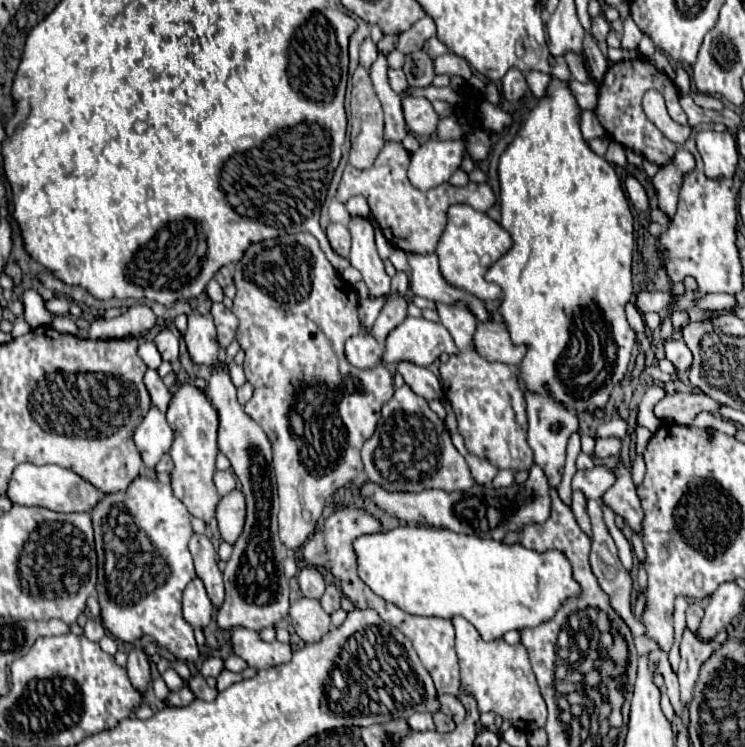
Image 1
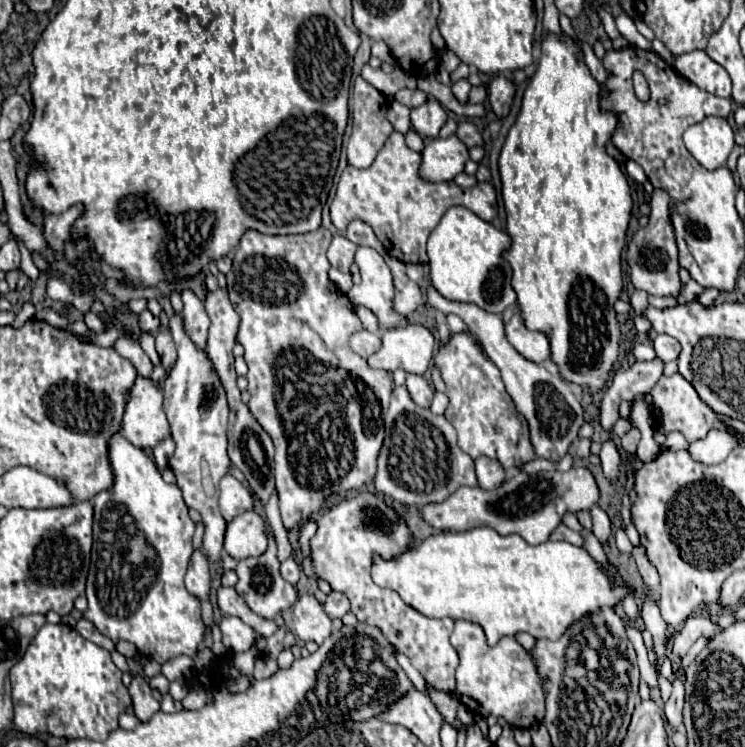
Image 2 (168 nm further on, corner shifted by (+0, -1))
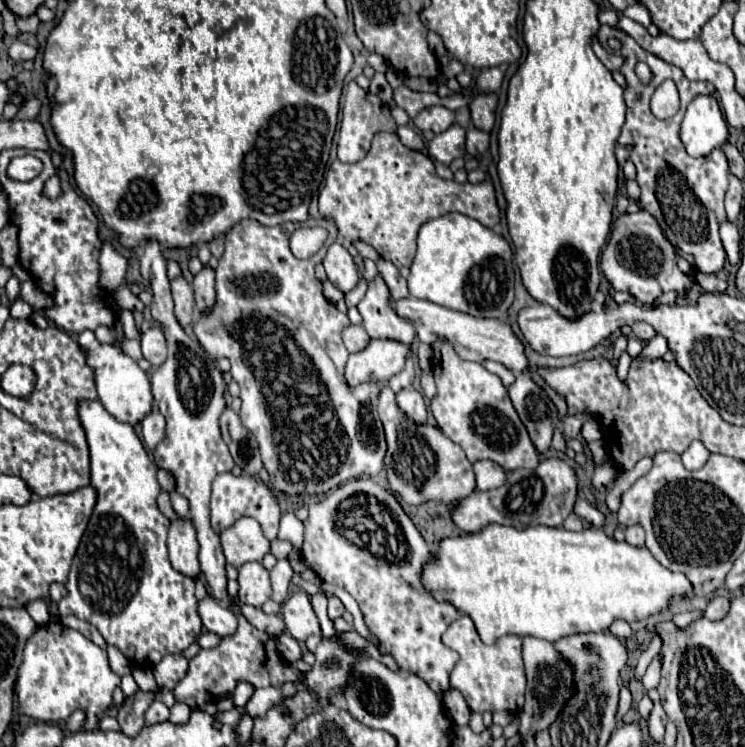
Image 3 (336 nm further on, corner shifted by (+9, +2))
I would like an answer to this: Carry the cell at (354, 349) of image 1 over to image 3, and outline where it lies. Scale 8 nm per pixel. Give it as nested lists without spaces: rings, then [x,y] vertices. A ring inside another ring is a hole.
[[[348,325],[342,331],[342,341],[350,353],[358,353],[370,343],[370,335],[364,331],[362,325]]]

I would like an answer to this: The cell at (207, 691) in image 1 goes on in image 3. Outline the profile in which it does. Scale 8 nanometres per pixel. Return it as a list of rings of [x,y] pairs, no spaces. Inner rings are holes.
[[[176,701],[174,707],[170,707],[170,719],[172,723],[186,723],[190,717],[190,707],[186,703]]]

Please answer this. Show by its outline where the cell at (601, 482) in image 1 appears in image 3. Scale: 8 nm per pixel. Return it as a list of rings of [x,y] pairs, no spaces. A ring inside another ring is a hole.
[[[544,459],[534,471],[516,469],[506,473],[506,483],[492,491],[472,491],[452,507],[452,521],[466,533],[480,531],[488,523],[500,523],[510,527],[560,527],[564,519],[574,511],[578,499],[576,471],[562,459]]]

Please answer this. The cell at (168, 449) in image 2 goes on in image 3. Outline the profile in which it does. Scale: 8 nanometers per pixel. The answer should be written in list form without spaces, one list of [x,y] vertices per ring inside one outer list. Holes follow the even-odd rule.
[[[154,407],[154,409],[152,409],[152,415],[144,417],[144,421],[142,421],[140,425],[142,425],[144,445],[146,445],[150,451],[154,451],[156,445],[164,439],[164,427],[166,427],[164,417],[162,417],[160,411]]]

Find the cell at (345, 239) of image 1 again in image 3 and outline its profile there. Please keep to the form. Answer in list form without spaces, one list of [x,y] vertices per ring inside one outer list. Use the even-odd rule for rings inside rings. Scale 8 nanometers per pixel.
[[[338,241],[328,247],[328,253],[324,257],[324,269],[328,279],[344,293],[352,291],[358,283],[358,271],[354,259],[348,253],[348,249]]]

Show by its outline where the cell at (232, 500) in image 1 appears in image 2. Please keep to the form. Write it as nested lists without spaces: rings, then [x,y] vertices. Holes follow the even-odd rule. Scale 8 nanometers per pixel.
[[[249,510],[249,512],[237,516],[233,522],[227,524],[225,550],[235,560],[263,554],[267,550],[265,520],[255,510]]]

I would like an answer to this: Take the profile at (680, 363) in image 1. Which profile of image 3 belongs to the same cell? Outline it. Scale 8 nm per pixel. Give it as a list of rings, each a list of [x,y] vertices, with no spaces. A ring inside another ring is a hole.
[[[636,323],[636,325],[632,325],[632,331],[640,341],[650,341],[656,337],[656,331],[648,323]]]

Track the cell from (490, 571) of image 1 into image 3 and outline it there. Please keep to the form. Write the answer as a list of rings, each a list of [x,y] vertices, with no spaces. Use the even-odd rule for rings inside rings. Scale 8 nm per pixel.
[[[490,523],[486,525],[482,531],[478,533],[466,533],[466,535],[456,535],[456,537],[446,537],[438,543],[438,551],[432,555],[432,559],[422,567],[422,573],[420,573],[420,581],[424,585],[424,589],[440,603],[450,603],[452,607],[456,607],[460,613],[472,617],[474,625],[476,625],[476,631],[480,635],[480,639],[486,643],[486,645],[492,645],[498,637],[502,635],[518,635],[518,637],[538,637],[538,639],[546,639],[550,643],[554,643],[556,639],[560,637],[566,637],[566,635],[572,635],[572,633],[584,633],[584,631],[606,631],[610,627],[610,623],[614,619],[626,619],[628,623],[632,621],[640,621],[640,619],[646,619],[654,613],[658,613],[672,597],[674,599],[682,599],[684,593],[690,591],[690,583],[686,579],[684,573],[672,573],[668,571],[666,567],[662,567],[654,557],[652,553],[646,549],[646,547],[632,547],[628,543],[618,543],[614,539],[610,539],[602,529],[584,529],[584,531],[568,531],[568,529],[562,529],[562,527],[544,527],[544,525],[538,525],[538,527],[526,527],[526,529],[516,529],[516,527],[504,527],[504,525],[498,525],[498,523]]]

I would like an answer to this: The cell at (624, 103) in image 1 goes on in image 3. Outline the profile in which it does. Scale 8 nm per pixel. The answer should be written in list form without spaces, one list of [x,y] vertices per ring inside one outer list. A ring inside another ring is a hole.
[[[602,25],[598,29],[598,39],[607,51],[612,51],[608,46],[608,39],[618,39],[622,43],[622,49],[614,53],[626,57],[626,63],[620,67],[620,73],[626,79],[624,99],[626,99],[628,111],[626,111],[626,123],[622,127],[618,143],[630,149],[630,161],[636,165],[636,171],[638,171],[636,181],[642,189],[642,195],[640,195],[642,209],[646,209],[658,221],[664,237],[670,243],[676,243],[676,253],[684,257],[694,267],[694,271],[704,275],[718,273],[726,263],[726,251],[720,241],[718,227],[726,219],[724,195],[728,189],[728,161],[720,149],[712,151],[704,159],[692,159],[678,137],[678,129],[688,103],[698,95],[714,95],[716,93],[714,85],[688,81],[676,65],[670,65],[660,57],[644,51],[630,35],[626,35],[618,27]],[[638,61],[646,63],[652,71],[652,79],[648,85],[644,85],[634,73],[634,67]],[[664,79],[672,79],[676,83],[680,93],[680,109],[674,117],[660,121],[650,111],[650,97]]]

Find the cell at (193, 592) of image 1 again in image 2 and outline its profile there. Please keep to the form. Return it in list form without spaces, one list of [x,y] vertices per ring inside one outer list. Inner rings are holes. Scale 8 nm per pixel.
[[[193,550],[193,556],[191,556],[189,568],[187,568],[187,576],[185,576],[185,586],[199,600],[209,598],[209,590],[211,590],[209,562],[201,550]]]

